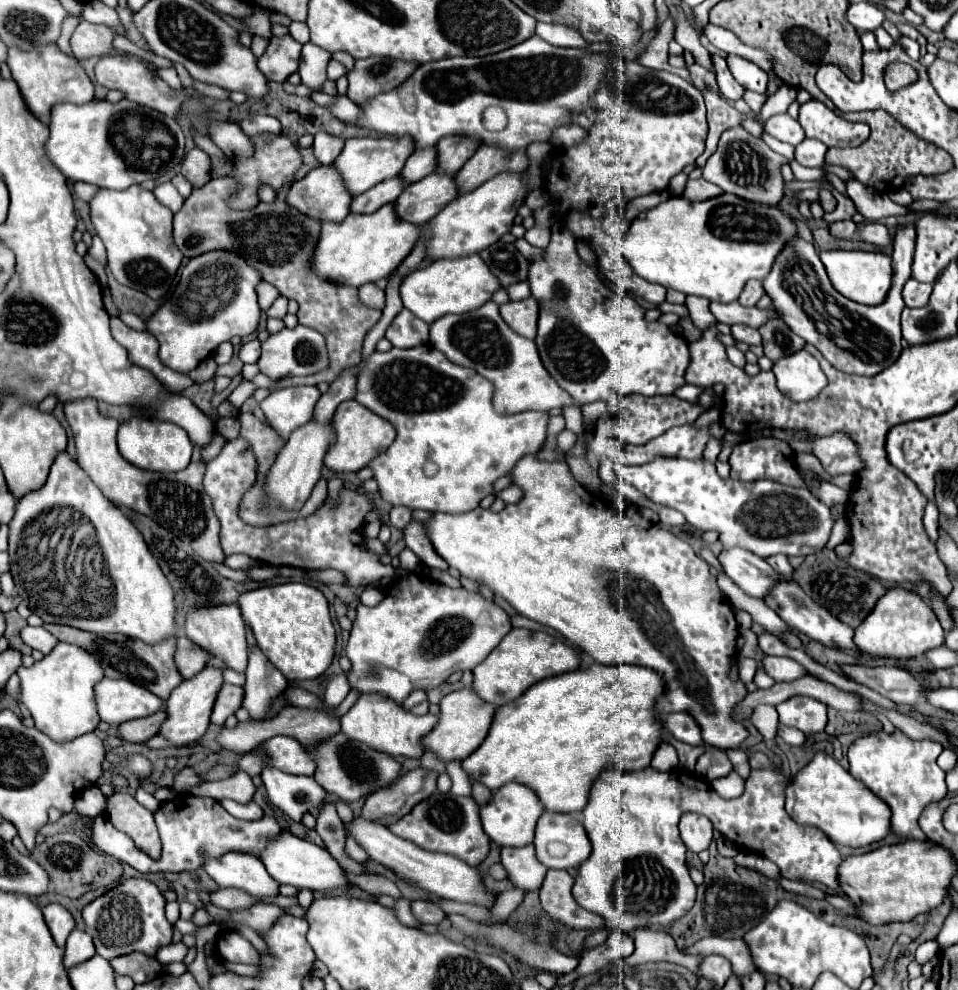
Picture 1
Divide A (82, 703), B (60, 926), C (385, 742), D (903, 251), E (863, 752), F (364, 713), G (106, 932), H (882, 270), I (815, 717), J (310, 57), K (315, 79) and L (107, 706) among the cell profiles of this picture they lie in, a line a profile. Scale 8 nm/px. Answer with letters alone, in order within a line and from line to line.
A
B
C F
D
E
G
H
I
J K
L

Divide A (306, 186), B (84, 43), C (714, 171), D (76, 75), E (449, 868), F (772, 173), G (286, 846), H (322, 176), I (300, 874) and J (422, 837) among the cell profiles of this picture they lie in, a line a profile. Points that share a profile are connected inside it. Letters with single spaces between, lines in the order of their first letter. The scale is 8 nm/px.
A H
B
C F
D
E
G I
J

